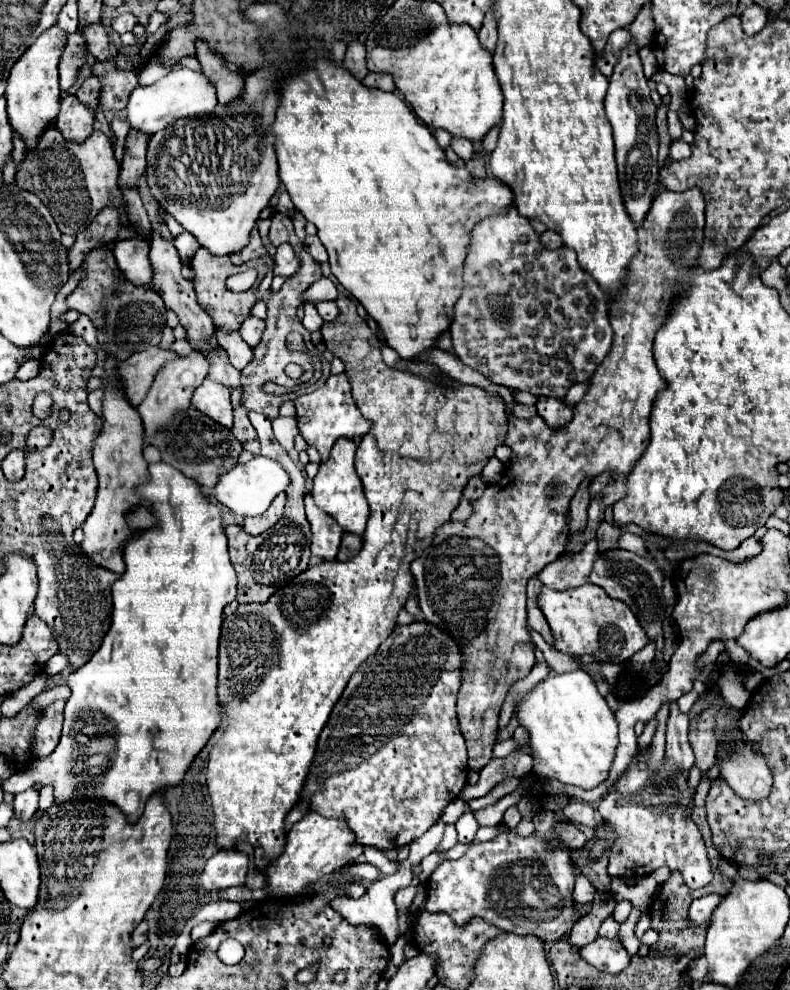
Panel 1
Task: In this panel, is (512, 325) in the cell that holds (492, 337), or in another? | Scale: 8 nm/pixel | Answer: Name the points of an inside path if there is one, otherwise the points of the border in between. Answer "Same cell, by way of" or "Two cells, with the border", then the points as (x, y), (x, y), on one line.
Same cell, by way of (501, 333)

